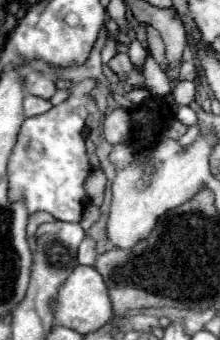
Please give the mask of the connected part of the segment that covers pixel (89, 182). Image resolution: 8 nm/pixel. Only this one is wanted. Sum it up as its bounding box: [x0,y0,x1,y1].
[85,170,105,206]

